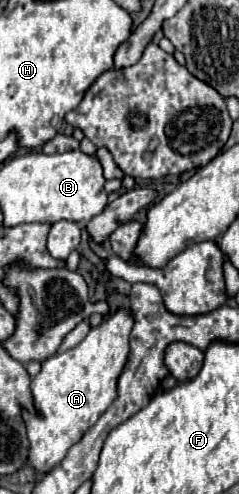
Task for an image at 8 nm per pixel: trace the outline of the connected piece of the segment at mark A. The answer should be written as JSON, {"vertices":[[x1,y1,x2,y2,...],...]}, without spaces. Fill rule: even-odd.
{"vertices":[[117,308,99,326,91,328,81,344,63,354,55,354,41,364,41,372,31,382,31,394,41,418,23,412,31,442,29,462,41,474,59,464,67,456,69,448,83,438,83,434,115,400,117,380,129,360,131,326,133,312]]}

